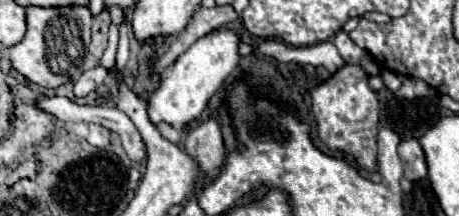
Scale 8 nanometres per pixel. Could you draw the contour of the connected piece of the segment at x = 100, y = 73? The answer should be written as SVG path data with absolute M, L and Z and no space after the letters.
M95 67L95 69L83 71L81 77L75 83L75 97L85 97L85 95L97 91L97 87L103 85L105 77L107 77L107 71L103 67Z

